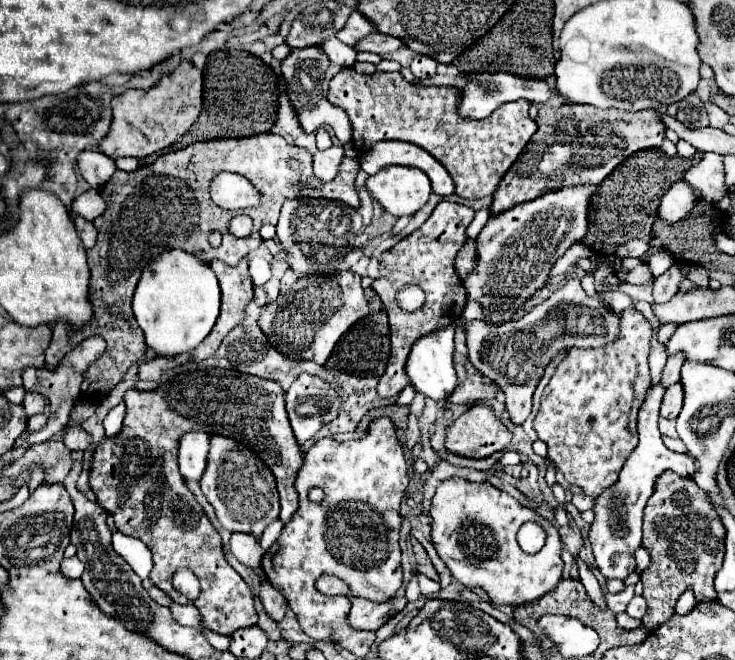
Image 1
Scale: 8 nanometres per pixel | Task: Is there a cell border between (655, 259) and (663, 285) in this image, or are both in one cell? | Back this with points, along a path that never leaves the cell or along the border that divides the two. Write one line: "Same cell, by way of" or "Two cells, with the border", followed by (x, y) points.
Two cells, with the border (655, 277), (665, 274), (676, 262)

